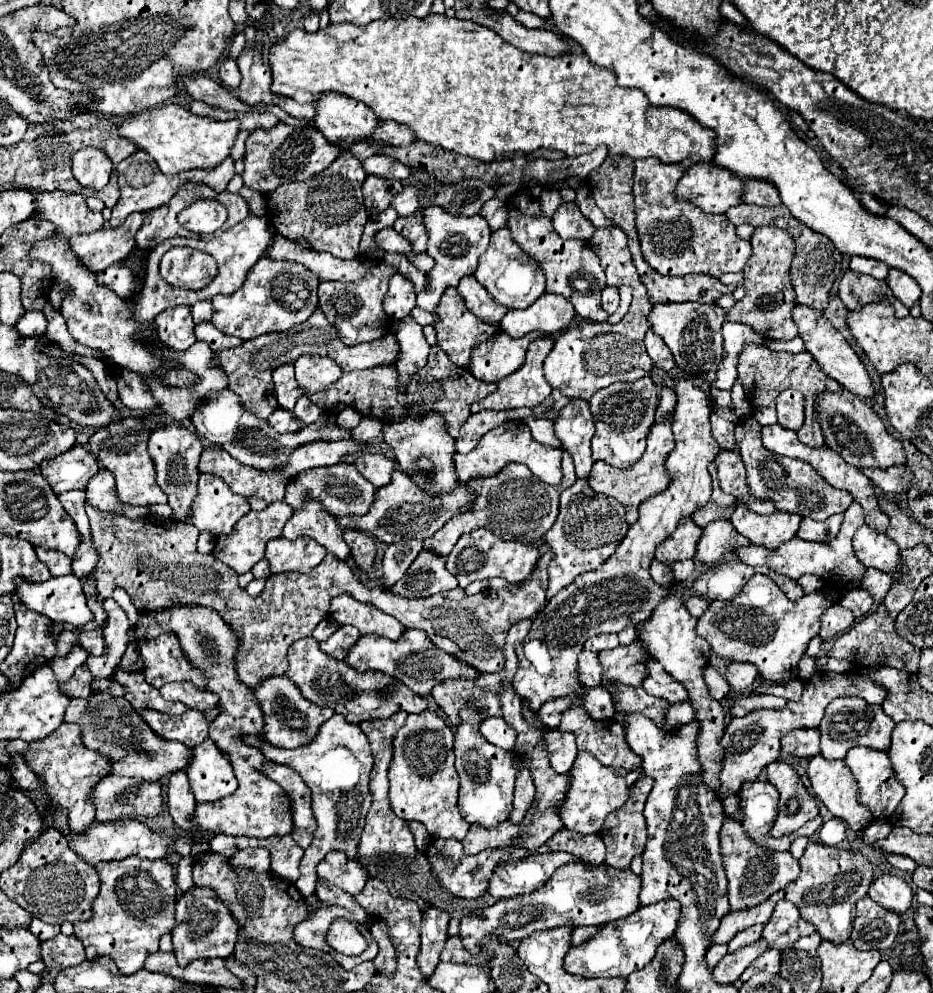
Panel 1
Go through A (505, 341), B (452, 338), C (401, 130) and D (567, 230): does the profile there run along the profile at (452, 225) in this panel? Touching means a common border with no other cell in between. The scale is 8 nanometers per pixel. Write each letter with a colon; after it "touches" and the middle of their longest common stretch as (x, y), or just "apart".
A: apart
B: touches (442, 294)
C: apart
D: apart

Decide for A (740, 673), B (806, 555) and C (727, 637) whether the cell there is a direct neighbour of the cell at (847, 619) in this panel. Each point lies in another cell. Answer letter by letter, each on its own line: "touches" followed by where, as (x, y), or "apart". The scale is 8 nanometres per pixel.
A: apart
B: apart
C: touches (822, 614)

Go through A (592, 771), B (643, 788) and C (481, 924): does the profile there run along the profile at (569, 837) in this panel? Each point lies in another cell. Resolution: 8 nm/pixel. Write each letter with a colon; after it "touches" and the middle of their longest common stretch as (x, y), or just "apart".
A: touches (580, 832)
B: touches (605, 847)
C: touches (589, 865)

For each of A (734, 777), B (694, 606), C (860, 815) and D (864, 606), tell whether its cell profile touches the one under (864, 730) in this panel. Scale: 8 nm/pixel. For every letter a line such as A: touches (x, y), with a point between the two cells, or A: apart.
A: touches (844, 696)
B: apart
C: touches (830, 759)
D: apart

